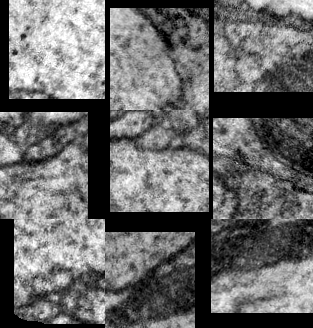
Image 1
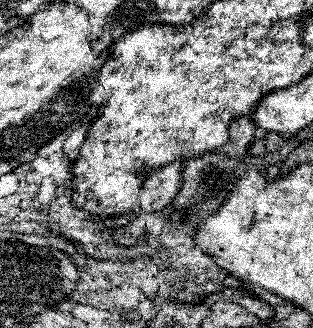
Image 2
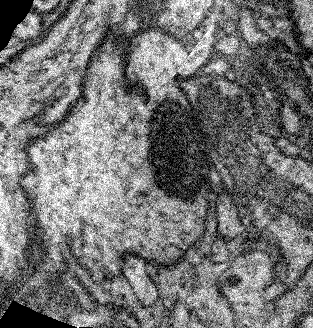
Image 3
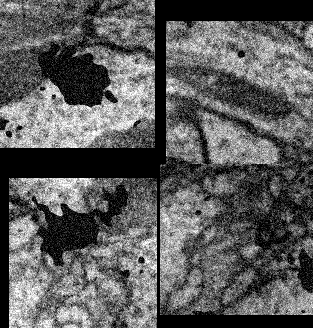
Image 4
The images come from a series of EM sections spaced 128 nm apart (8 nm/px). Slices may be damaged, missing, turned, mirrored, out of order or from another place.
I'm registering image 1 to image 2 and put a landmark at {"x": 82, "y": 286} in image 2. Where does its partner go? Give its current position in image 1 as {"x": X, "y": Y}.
{"x": 275, "y": 85}

